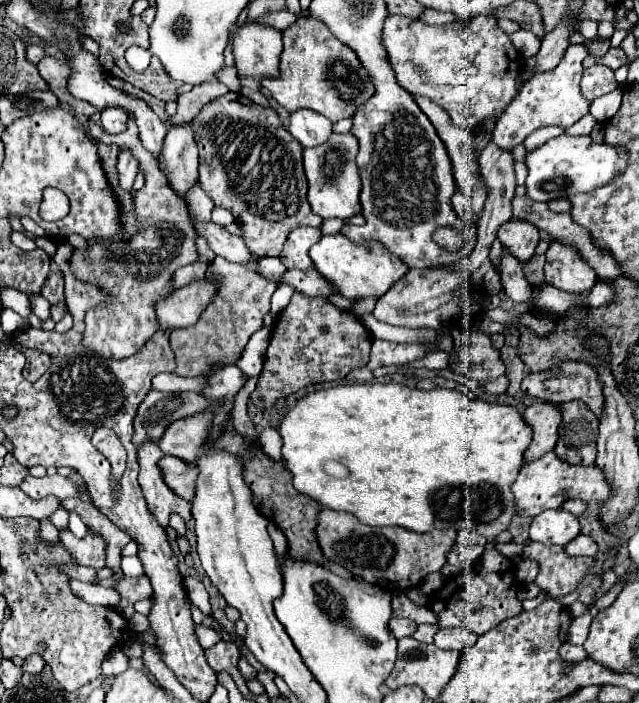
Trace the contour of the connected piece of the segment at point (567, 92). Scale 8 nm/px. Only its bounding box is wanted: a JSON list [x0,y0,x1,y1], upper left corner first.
[493,44,591,151]

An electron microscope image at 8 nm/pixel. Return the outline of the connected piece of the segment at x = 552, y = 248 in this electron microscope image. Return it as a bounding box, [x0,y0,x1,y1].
[545,239,597,293]

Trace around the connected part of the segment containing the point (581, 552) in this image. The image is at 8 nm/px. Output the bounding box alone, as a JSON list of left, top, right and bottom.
[565,535,597,557]

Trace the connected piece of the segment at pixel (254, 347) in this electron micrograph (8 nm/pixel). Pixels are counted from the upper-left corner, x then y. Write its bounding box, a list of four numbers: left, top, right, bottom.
[237,327,271,377]

